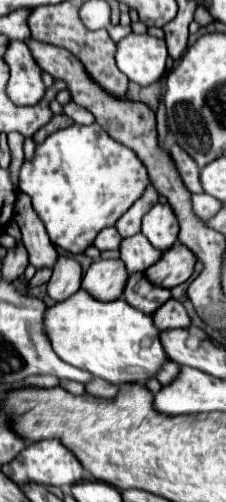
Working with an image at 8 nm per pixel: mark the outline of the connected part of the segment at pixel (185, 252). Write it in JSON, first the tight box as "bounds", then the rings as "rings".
{"bounds":[146,241,196,289],"rings":[[[176,241],[168,251],[164,251],[162,259],[146,271],[146,277],[154,285],[172,289],[184,283],[194,273],[194,265],[196,265],[196,255],[186,245]]]}

